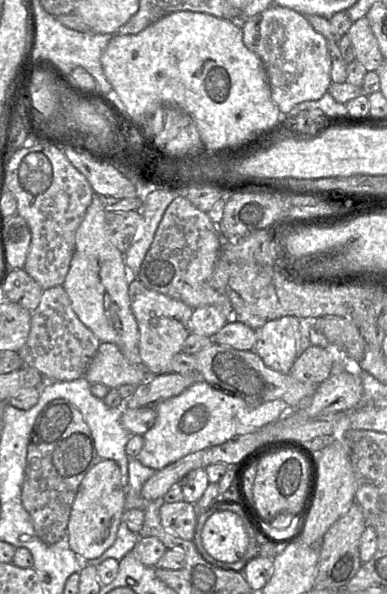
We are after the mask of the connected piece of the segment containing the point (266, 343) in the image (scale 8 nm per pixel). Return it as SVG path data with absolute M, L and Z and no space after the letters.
M284 316L254 330L257 336L254 352L268 368L289 374L297 359L297 342L300 339L299 319Z

